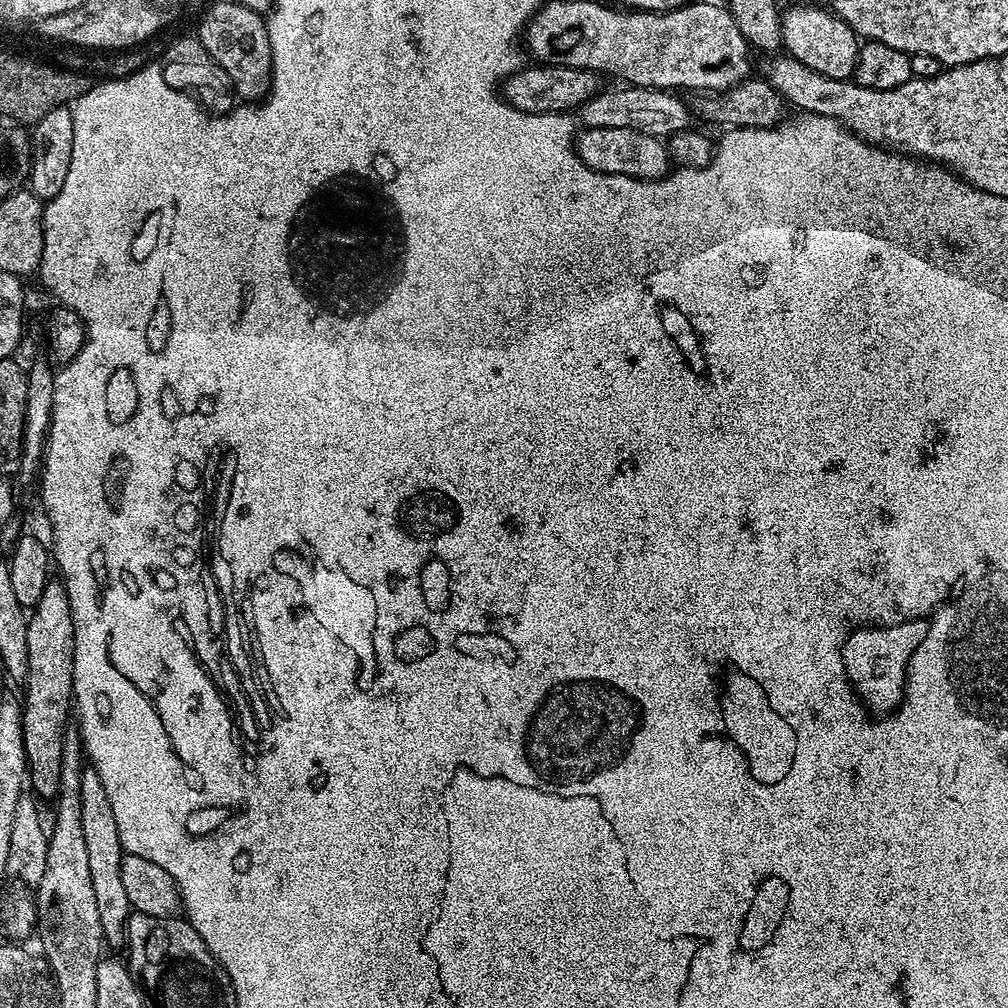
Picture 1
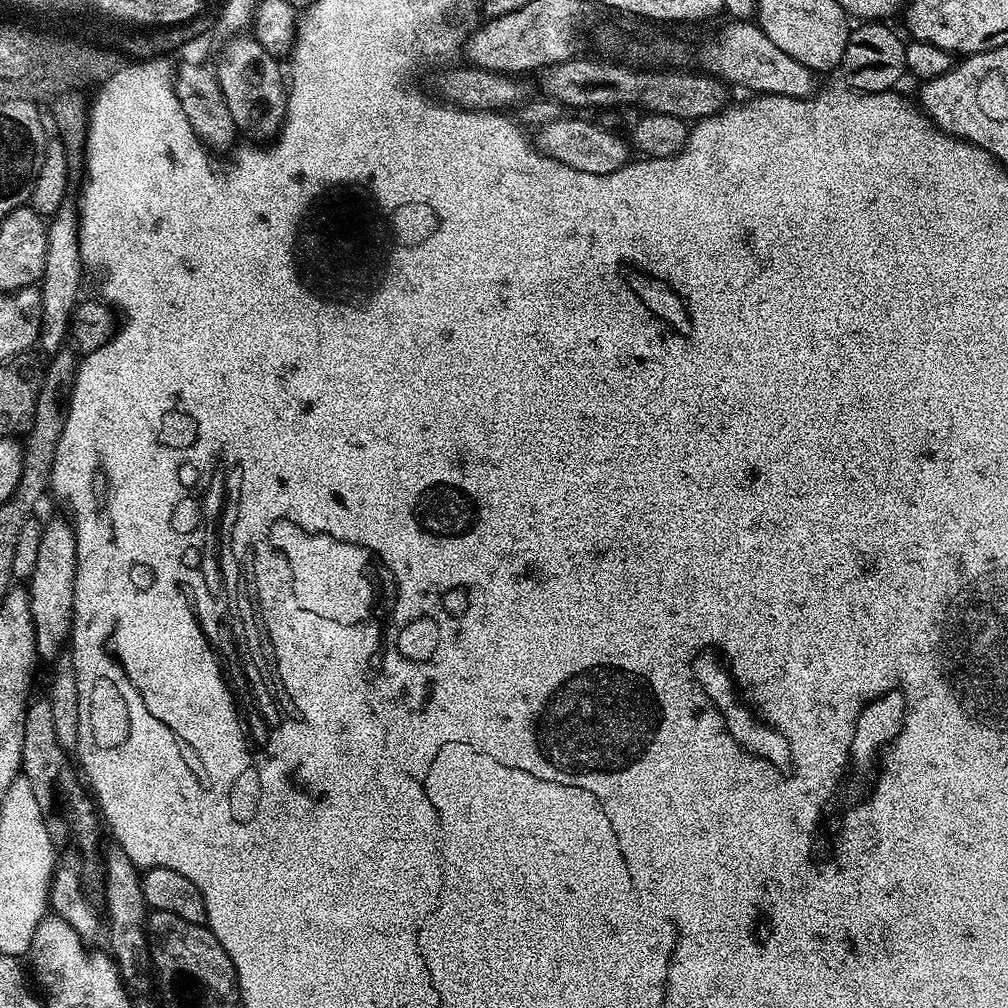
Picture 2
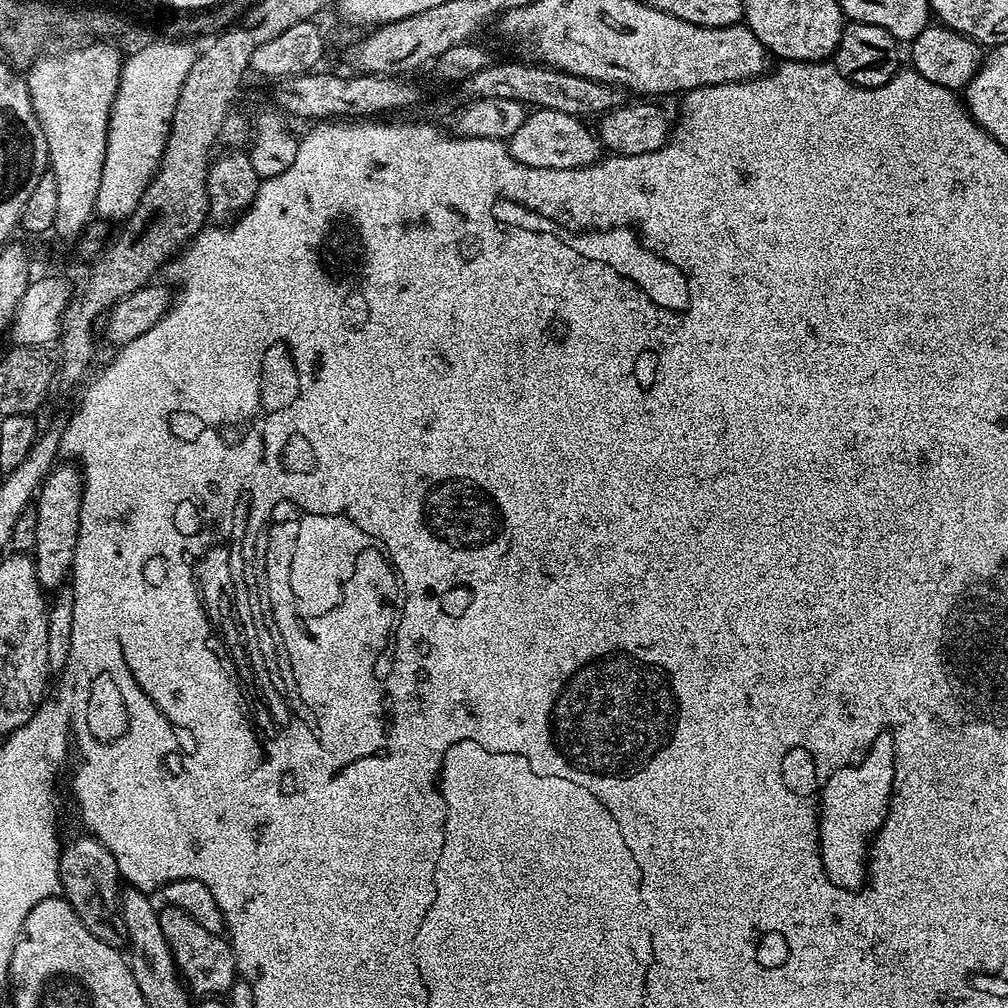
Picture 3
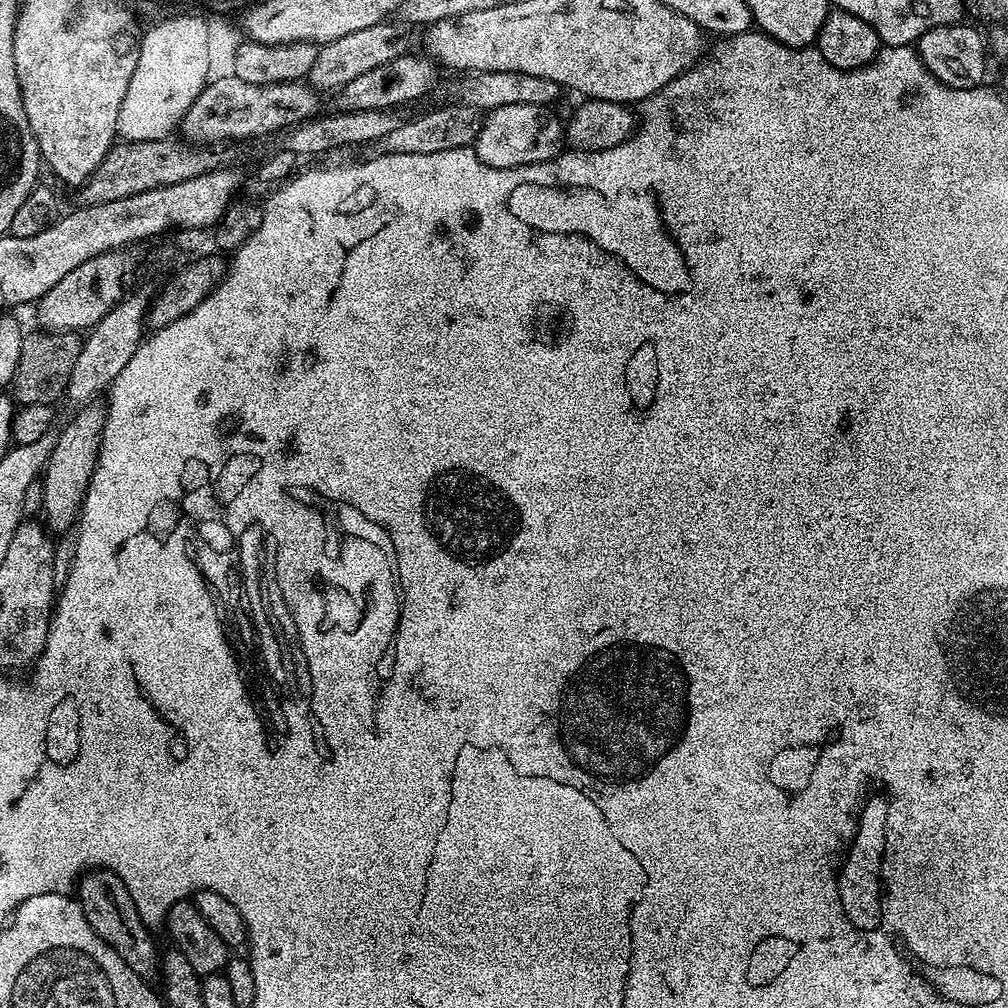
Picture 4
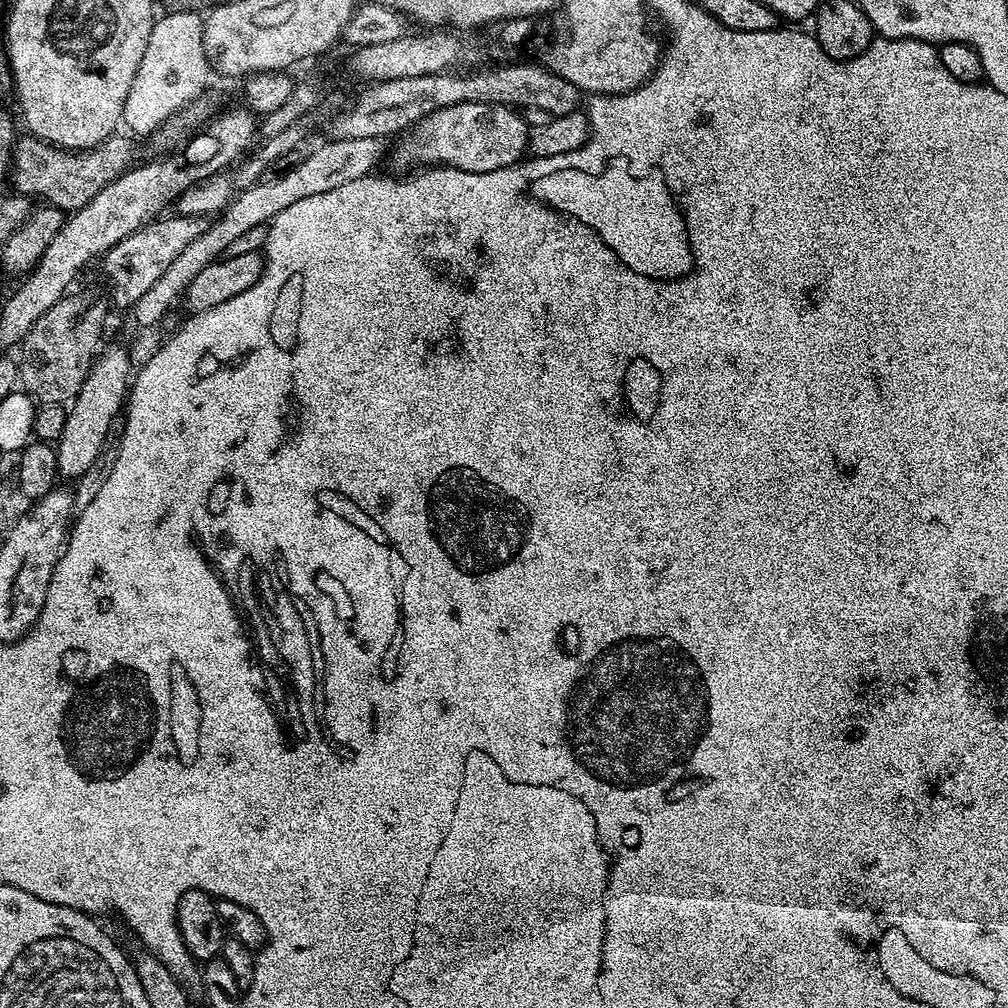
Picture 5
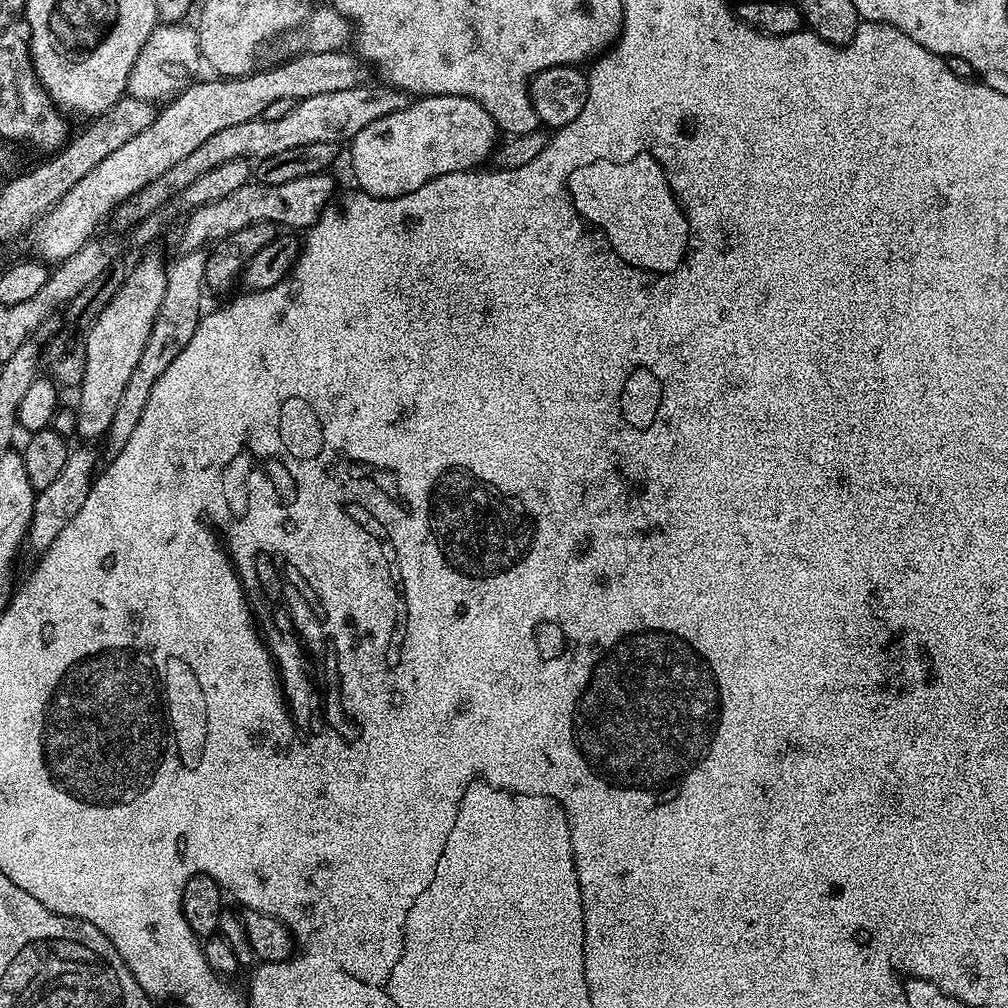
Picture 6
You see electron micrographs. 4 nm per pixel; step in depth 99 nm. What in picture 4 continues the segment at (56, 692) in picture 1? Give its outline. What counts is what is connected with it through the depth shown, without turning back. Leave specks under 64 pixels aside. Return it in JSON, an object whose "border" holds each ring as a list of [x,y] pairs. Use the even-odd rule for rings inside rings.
{"border":[[[93,402],[88,407],[79,409],[73,415],[76,417],[64,429],[59,429],[54,450],[49,454],[48,462],[44,466],[42,473],[44,486],[42,520],[49,533],[71,532],[79,521],[80,507],[84,505],[88,487],[96,472],[96,459],[100,453],[100,443],[104,433],[106,412],[101,405],[100,408],[98,405],[99,403]]]}

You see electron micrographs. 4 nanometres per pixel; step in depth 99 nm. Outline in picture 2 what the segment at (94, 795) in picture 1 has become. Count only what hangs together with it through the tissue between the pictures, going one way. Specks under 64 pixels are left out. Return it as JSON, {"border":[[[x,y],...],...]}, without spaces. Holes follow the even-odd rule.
{"border":[[[115,842],[109,843],[109,848],[105,847],[102,852],[102,876],[104,872],[104,910],[106,918],[106,928],[108,924],[108,948],[116,961],[116,966],[120,970],[121,976],[133,989],[144,992],[148,988],[148,980],[144,976],[136,973],[136,963],[140,960],[140,955],[146,952],[146,928],[145,921],[148,919],[150,911],[142,898],[142,888],[140,886],[141,869],[137,868],[134,862],[130,862],[130,854],[122,850]]]}

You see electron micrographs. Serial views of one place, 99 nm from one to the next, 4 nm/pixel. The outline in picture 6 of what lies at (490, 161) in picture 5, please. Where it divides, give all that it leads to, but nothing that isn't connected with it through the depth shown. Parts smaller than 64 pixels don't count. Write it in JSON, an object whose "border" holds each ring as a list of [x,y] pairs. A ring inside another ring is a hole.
{"border":[[[461,96],[416,98],[407,107],[370,122],[351,139],[355,187],[368,196],[398,198],[442,174],[479,169],[497,143],[496,123],[478,102]]]}

